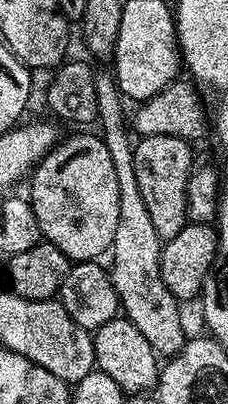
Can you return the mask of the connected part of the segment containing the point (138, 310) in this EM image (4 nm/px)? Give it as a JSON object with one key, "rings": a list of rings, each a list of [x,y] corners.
{"rings":[[[96,71],[93,87],[97,90],[97,124],[98,127],[103,127],[101,139],[109,150],[109,158],[113,158],[113,170],[117,170],[119,213],[117,230],[113,234],[113,242],[109,249],[111,281],[117,290],[122,315],[129,322],[133,322],[133,326],[137,326],[141,334],[145,334],[145,342],[149,342],[156,357],[170,358],[183,349],[189,339],[189,333],[183,329],[183,316],[179,313],[180,301],[176,300],[173,294],[169,294],[165,278],[161,278],[161,241],[157,230],[153,230],[153,218],[149,218],[145,198],[141,198],[141,186],[137,186],[133,140],[127,137],[127,132],[123,129],[125,100],[110,71]]]}

